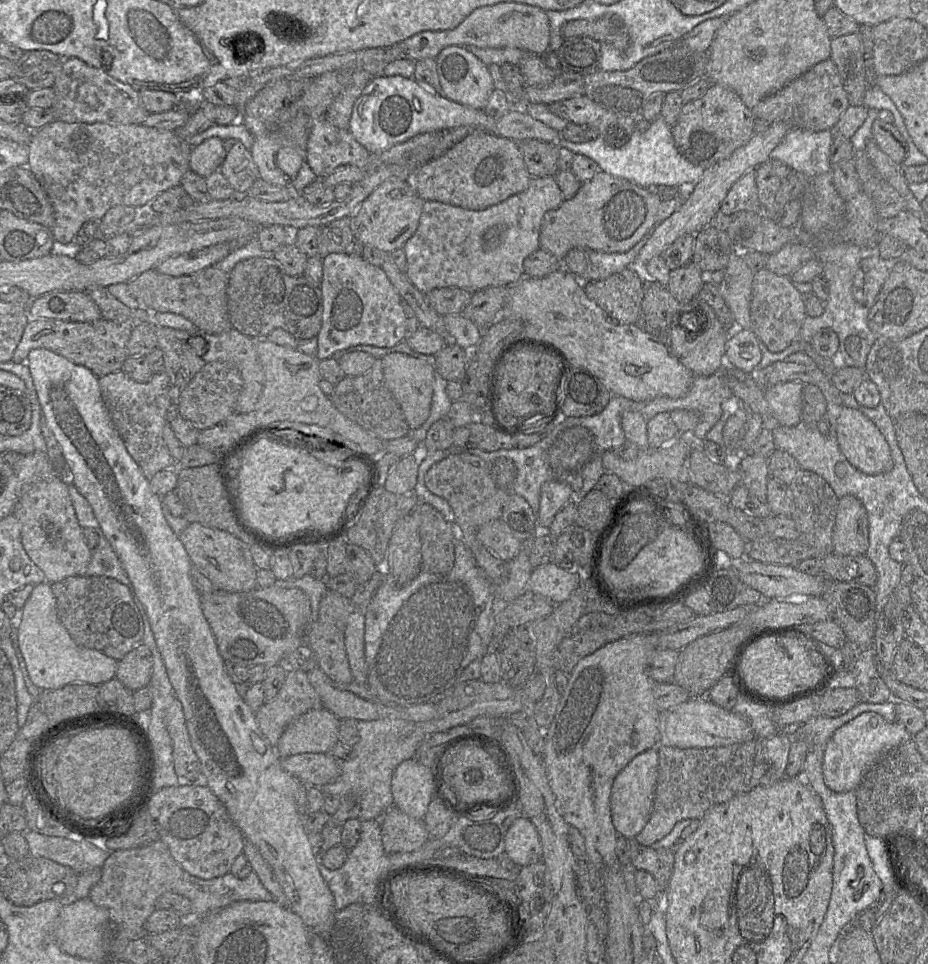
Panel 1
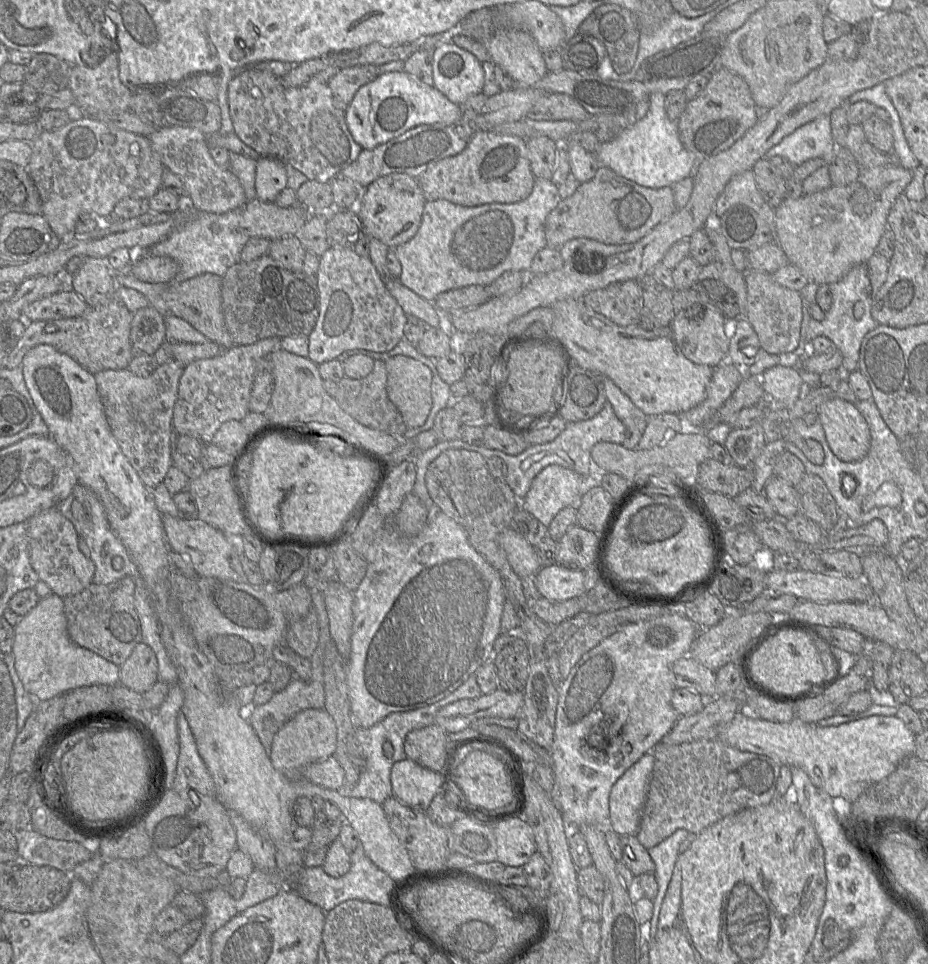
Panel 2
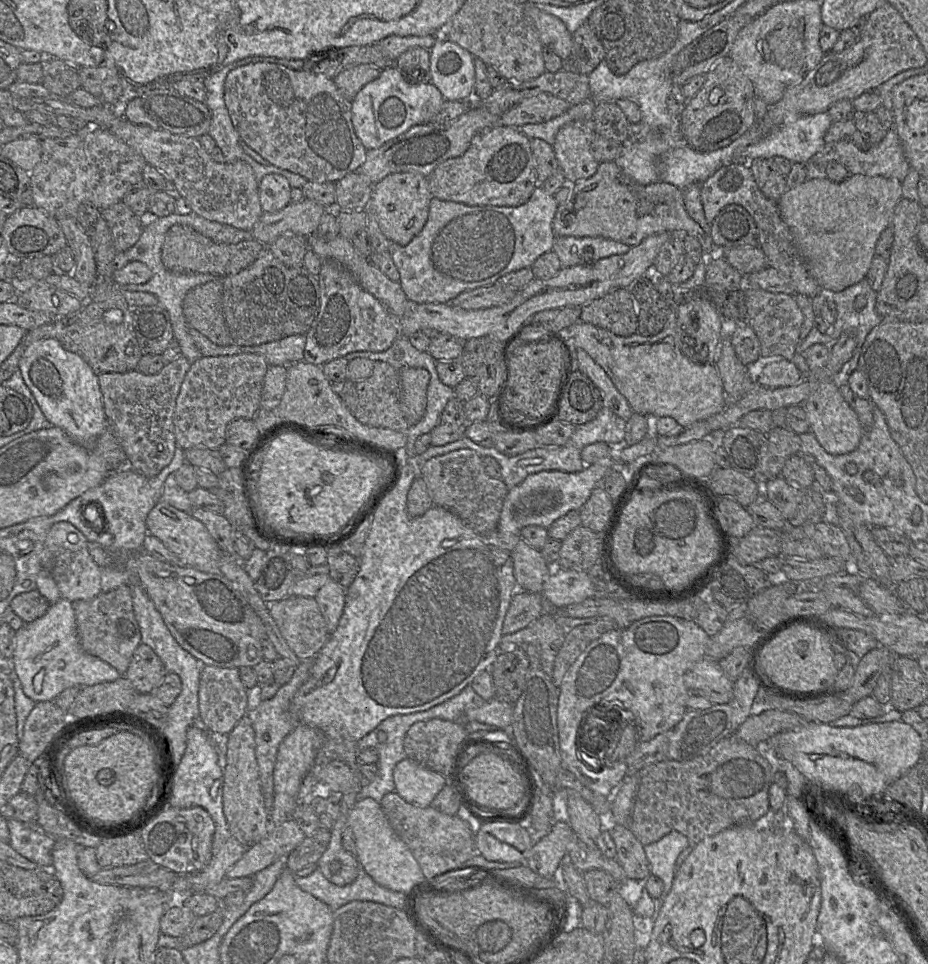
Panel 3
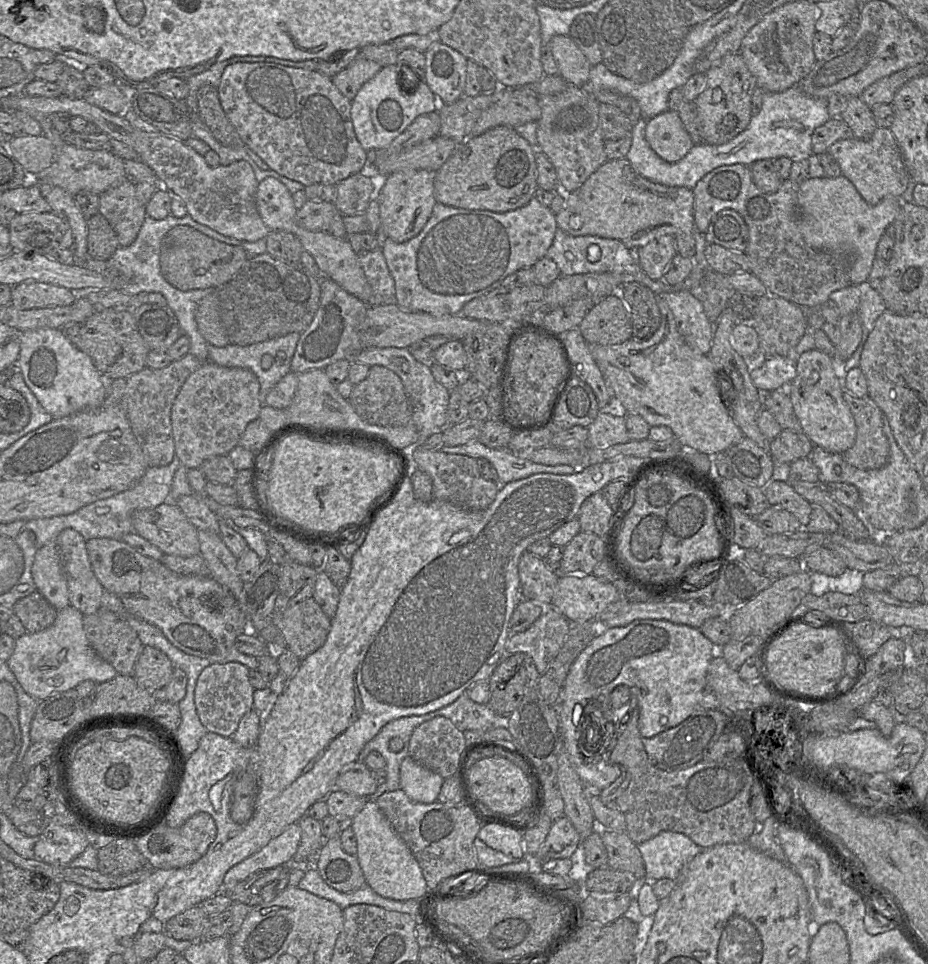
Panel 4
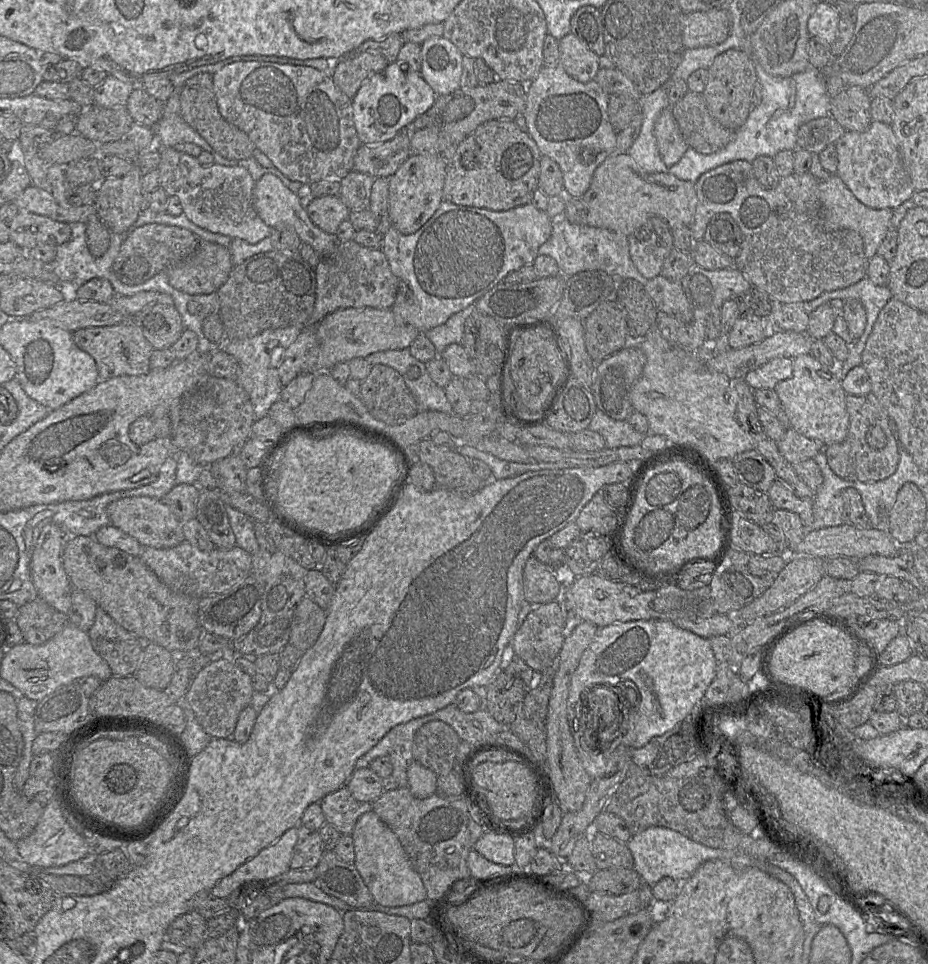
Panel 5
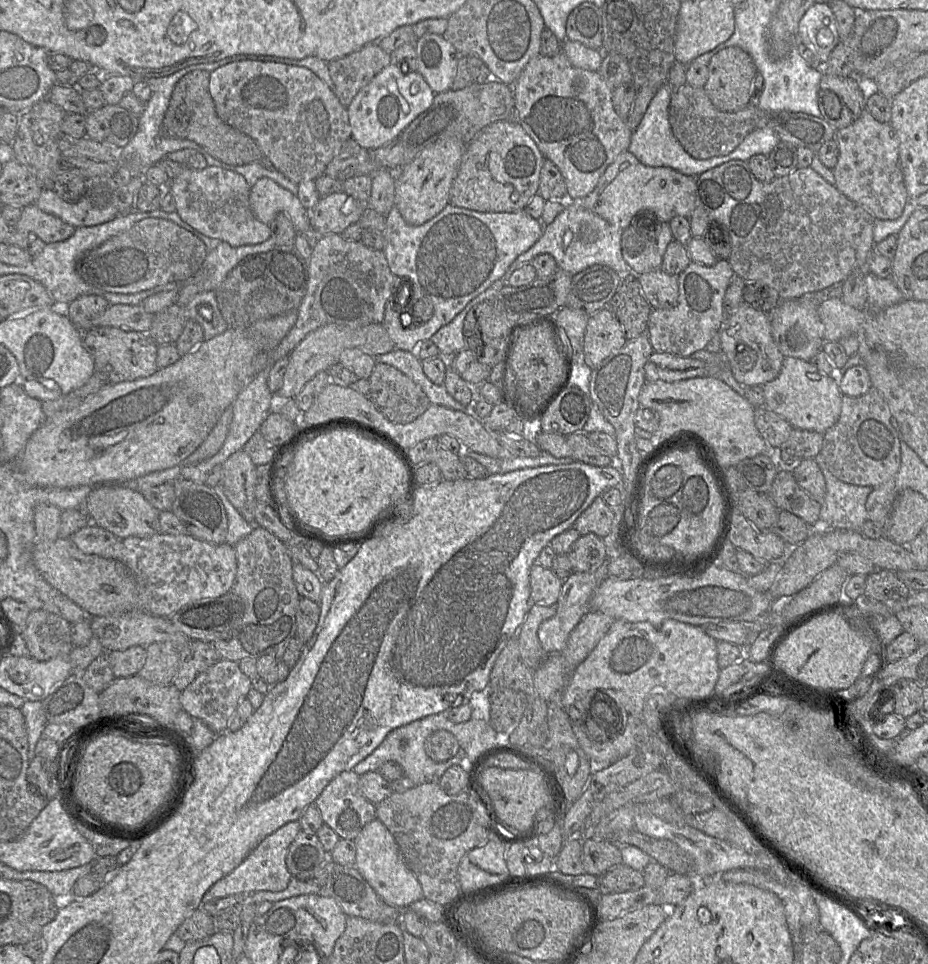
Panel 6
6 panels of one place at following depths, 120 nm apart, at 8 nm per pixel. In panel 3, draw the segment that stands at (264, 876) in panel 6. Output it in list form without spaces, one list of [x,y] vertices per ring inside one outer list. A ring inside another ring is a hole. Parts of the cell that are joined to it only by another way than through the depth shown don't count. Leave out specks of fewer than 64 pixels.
[[[289,819],[279,826],[271,826],[270,823],[270,829],[267,835],[259,842],[248,846],[248,849],[246,850],[242,858],[239,861],[237,861],[231,869],[227,871],[226,877],[227,878],[253,877],[256,873],[267,868],[268,866],[270,866],[271,864],[280,859],[285,859],[285,866],[286,866],[286,858],[293,851],[293,849],[296,848],[304,840],[305,837],[306,837],[305,834],[293,819]]]

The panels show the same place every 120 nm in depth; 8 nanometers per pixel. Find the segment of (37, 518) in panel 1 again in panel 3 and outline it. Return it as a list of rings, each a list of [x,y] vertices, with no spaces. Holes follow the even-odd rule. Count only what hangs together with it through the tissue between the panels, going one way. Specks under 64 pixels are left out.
[[[66,521],[55,523],[45,539],[41,559],[42,569],[48,571],[53,577],[61,598],[70,602],[90,600],[101,593],[101,567],[89,554],[87,543],[84,535]]]

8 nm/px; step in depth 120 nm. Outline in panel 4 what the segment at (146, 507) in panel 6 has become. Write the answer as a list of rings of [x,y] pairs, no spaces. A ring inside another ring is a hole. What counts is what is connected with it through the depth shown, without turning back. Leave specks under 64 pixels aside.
[[[174,501],[131,514],[132,533],[141,536],[166,555],[200,555],[198,529]]]

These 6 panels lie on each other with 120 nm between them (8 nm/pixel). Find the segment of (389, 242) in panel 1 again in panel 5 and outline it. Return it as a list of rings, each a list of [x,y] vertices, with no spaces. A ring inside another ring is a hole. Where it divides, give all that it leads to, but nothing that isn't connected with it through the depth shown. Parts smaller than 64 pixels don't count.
[[[435,153],[411,154],[388,178],[388,212],[391,225],[400,233],[417,232],[436,212],[443,199],[446,158]]]

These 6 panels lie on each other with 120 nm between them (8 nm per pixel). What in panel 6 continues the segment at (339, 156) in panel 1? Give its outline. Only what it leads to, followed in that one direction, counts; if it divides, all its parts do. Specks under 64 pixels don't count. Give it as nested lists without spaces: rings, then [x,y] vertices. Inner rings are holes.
[[[244,60],[229,63],[212,71],[210,73],[209,82],[210,94],[214,100],[216,112],[220,119],[231,127],[250,136],[261,149],[263,157],[267,157],[277,171],[281,172],[294,183],[300,183],[306,180],[315,181],[317,178],[324,175],[327,165],[339,153],[343,144],[347,140],[351,139],[351,128],[347,107],[341,104],[335,92],[331,88],[329,88],[316,74],[307,68],[281,63]]]

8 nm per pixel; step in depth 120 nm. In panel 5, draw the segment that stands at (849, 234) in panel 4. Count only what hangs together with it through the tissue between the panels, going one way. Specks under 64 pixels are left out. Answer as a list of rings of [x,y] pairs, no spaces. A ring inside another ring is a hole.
[[[831,175],[827,180],[819,183],[819,199],[822,204],[822,226],[826,232],[838,230],[853,230],[864,242],[864,253],[867,260],[877,254],[878,247],[889,231],[889,221],[893,209],[871,209],[859,202],[853,193],[837,175]]]

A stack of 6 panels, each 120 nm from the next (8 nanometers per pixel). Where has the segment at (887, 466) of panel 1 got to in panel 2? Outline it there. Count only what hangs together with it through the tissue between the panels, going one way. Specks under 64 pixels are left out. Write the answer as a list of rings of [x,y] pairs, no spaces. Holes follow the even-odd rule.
[[[834,398],[823,402],[817,413],[826,440],[838,459],[855,462],[867,455],[871,439],[869,426],[853,403]]]

